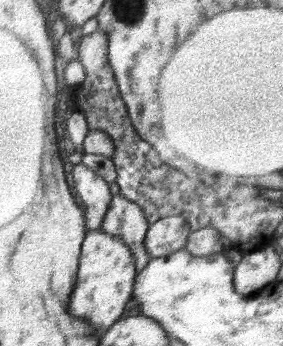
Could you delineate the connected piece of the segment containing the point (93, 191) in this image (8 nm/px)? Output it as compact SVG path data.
M82 163L75 165L72 173L76 193L80 195L82 203L86 205L86 212L84 212L86 229L87 231L100 229L113 198L109 183L106 183L103 177Z

